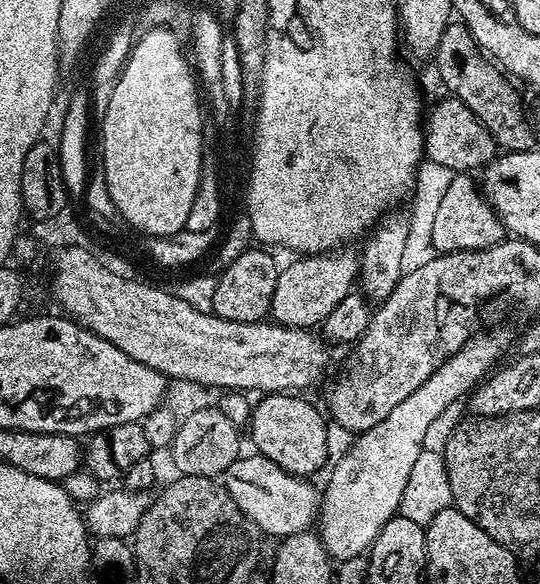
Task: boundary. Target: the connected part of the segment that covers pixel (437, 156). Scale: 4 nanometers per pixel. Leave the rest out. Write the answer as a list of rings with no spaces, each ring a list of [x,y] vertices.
[[[444,95],[444,98],[426,113],[426,130],[424,146],[427,160],[441,165],[444,169],[452,169],[453,174],[471,174],[472,169],[483,170],[498,156],[496,140],[486,131],[486,127],[457,97]]]

